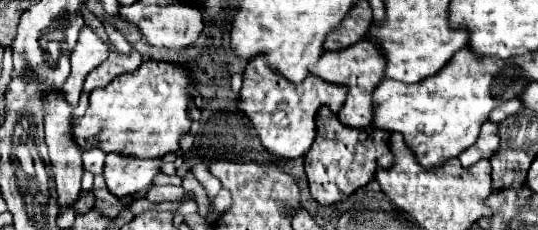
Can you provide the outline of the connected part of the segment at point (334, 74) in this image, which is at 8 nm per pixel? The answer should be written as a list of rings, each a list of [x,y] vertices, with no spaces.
[[[363,39],[361,43],[355,43],[349,49],[325,51],[325,55],[321,55],[321,63],[317,63],[317,67],[309,67],[309,73],[329,83],[347,85],[349,89],[347,101],[339,111],[341,121],[349,123],[351,127],[367,127],[373,123],[373,91],[383,81],[385,67],[387,67],[387,59],[383,51],[377,47],[377,43],[373,43],[373,39]]]

